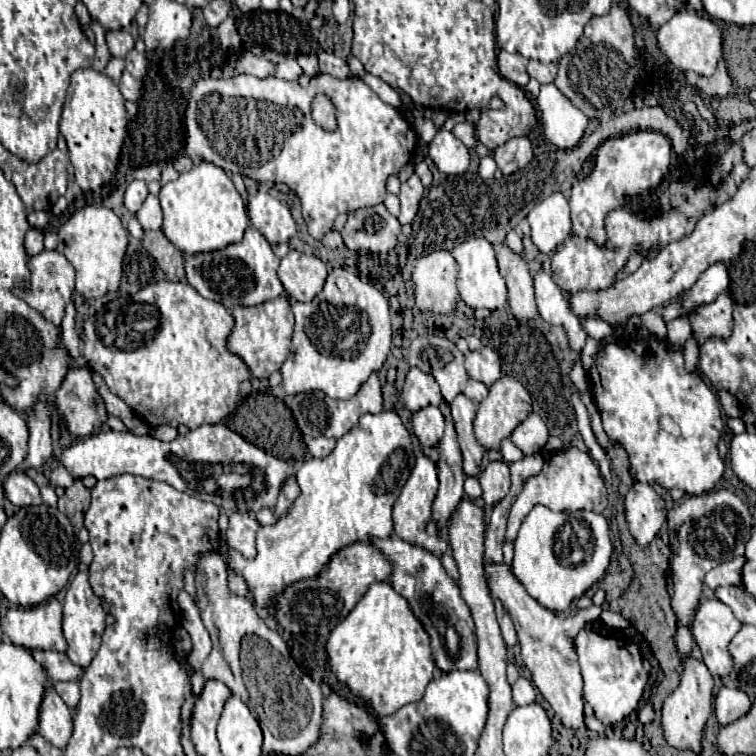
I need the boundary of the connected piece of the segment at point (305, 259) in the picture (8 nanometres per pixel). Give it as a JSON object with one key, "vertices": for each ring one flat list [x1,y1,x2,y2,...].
{"vertices":[[290,249,288,255,280,261,278,277,286,293,294,301,312,301,324,287,326,265,318,257,304,255,296,249]]}

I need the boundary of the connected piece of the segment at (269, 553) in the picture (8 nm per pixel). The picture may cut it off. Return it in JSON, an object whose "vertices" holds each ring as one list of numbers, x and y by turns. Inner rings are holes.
{"vertices":[[382,411,378,415,362,415,358,425,348,431,344,437,338,439,334,451,326,459,306,459,296,469,296,481,302,489,300,497,294,501,290,513,282,519,278,519,272,527,260,527,256,535,256,547,258,555,256,559,246,559,238,555,238,551,228,551,228,567,244,575,250,587,248,599,252,599,256,605,272,605,276,595,284,591,290,583,296,583,298,579,310,579,314,575,322,573,322,567,326,567,330,555,334,551,356,543,366,541,370,537,390,537,392,527,392,505,398,499,406,479,410,477,410,471,414,467,414,445,408,427,402,423,398,413,394,411]]}

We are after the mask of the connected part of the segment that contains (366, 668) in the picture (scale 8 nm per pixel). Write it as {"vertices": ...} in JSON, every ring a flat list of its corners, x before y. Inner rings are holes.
{"vertices":[[388,581,370,585,350,615,332,629,326,651,336,677,366,701,376,717,392,715,404,705,422,699,436,665,428,633,412,613,410,603]]}

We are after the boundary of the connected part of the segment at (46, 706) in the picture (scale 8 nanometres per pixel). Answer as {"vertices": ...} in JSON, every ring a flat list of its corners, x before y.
{"vertices":[[48,683,46,697,42,701,38,735,58,749,64,749,72,737,72,709,60,699,52,683]]}

